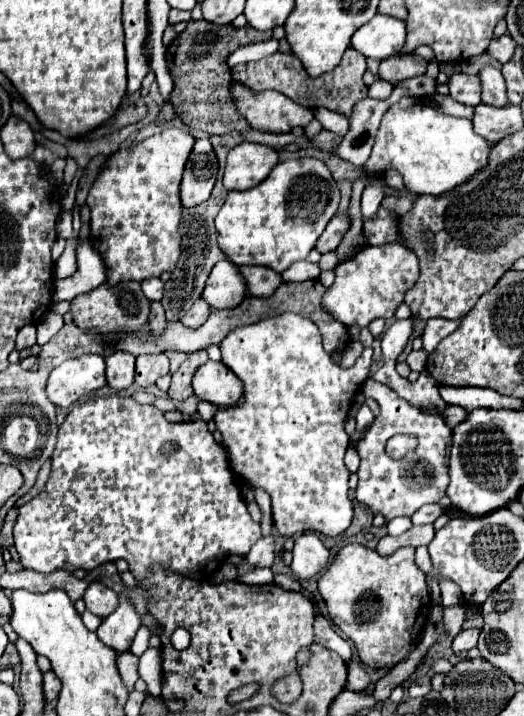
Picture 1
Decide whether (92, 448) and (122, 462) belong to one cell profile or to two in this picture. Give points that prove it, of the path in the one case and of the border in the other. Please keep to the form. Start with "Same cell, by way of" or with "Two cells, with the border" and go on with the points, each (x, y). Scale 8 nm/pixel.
Same cell, by way of (100, 450), (108, 457)

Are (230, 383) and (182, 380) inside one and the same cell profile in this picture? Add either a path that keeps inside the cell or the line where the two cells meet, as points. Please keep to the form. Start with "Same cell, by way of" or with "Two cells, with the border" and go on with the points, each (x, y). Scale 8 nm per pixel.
Two cells, with the border (194, 395), (192, 386), (194, 374), (196, 370), (200, 369), (202, 364), (206, 364), (209, 360)

